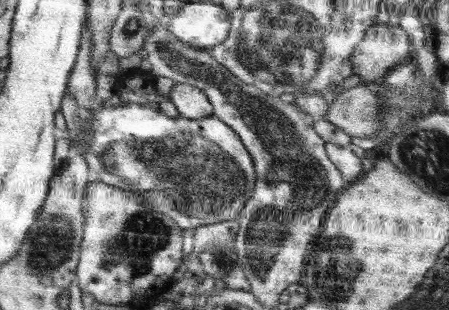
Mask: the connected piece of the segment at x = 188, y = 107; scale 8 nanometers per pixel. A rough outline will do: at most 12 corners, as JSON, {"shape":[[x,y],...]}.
{"shape":[[176,83],[168,98],[179,116],[213,115],[208,98],[194,86]]}

